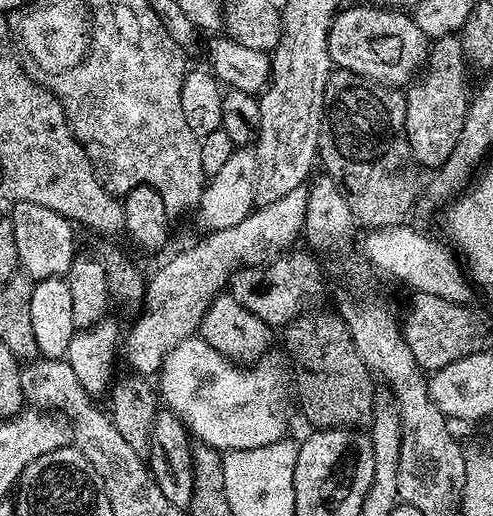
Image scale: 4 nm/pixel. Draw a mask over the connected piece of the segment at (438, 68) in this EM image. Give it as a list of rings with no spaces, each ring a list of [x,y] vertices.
[[[459,35],[437,36],[431,41],[428,58],[419,76],[406,88],[406,138],[412,151],[412,156],[421,169],[438,170],[450,158],[458,138],[462,134],[464,119],[468,116],[470,103],[470,88],[468,92],[468,72],[470,65],[464,56],[464,47]]]

